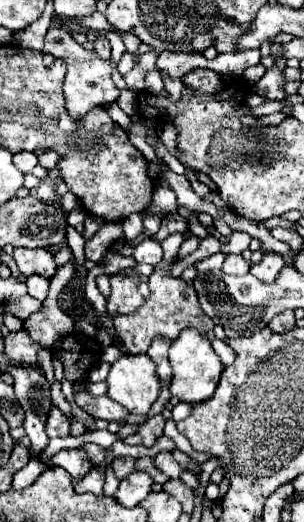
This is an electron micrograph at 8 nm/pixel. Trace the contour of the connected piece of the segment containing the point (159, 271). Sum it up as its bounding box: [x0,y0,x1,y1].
[114,260,214,354]

